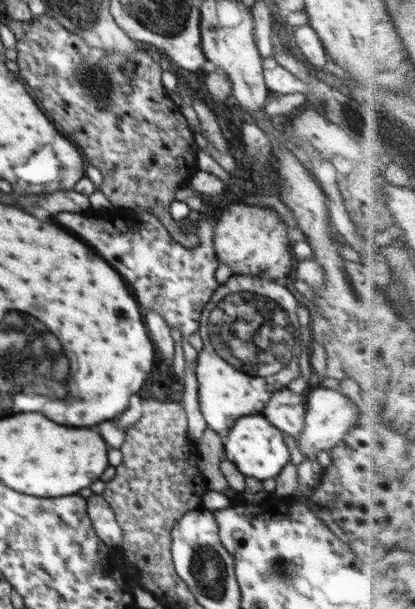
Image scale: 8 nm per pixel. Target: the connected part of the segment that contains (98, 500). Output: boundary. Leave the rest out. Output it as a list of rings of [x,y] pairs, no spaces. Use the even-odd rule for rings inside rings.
[[[93,494],[87,499],[88,514],[96,534],[115,551],[122,545],[122,529],[116,520],[114,511],[102,495]]]

